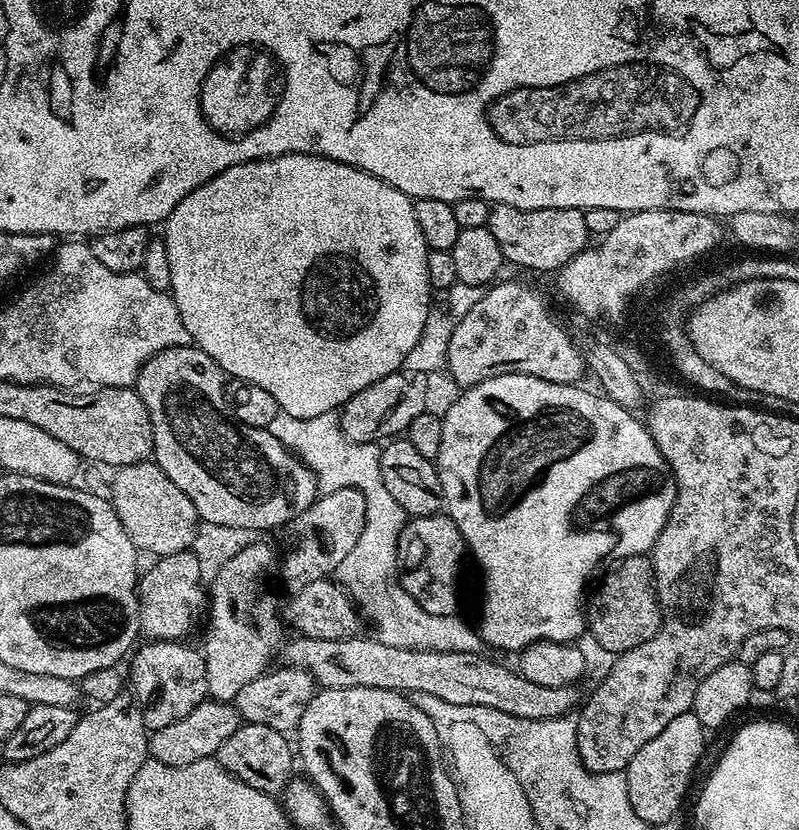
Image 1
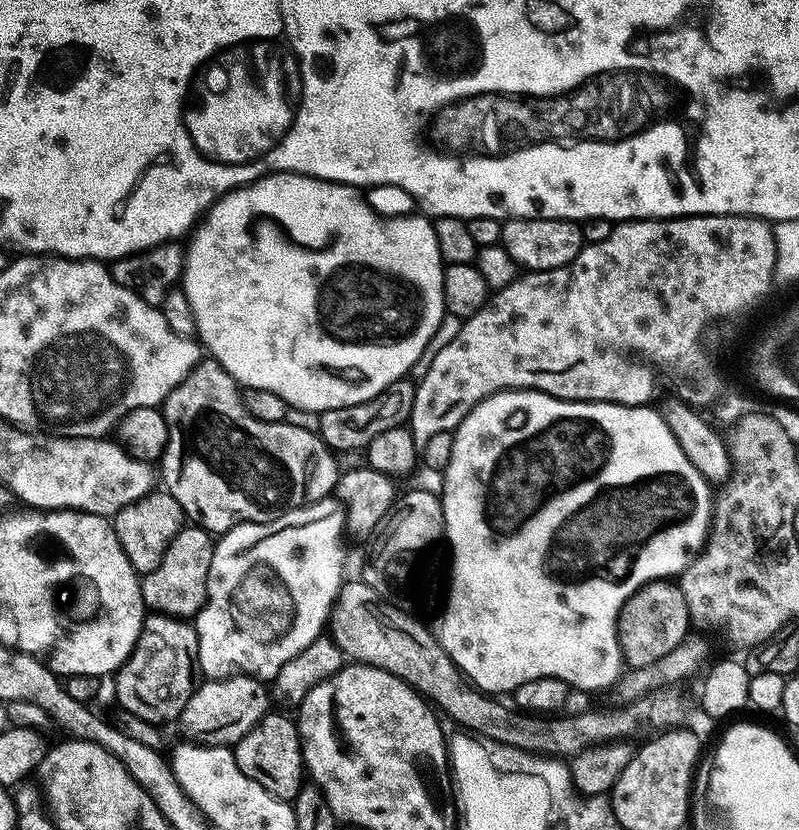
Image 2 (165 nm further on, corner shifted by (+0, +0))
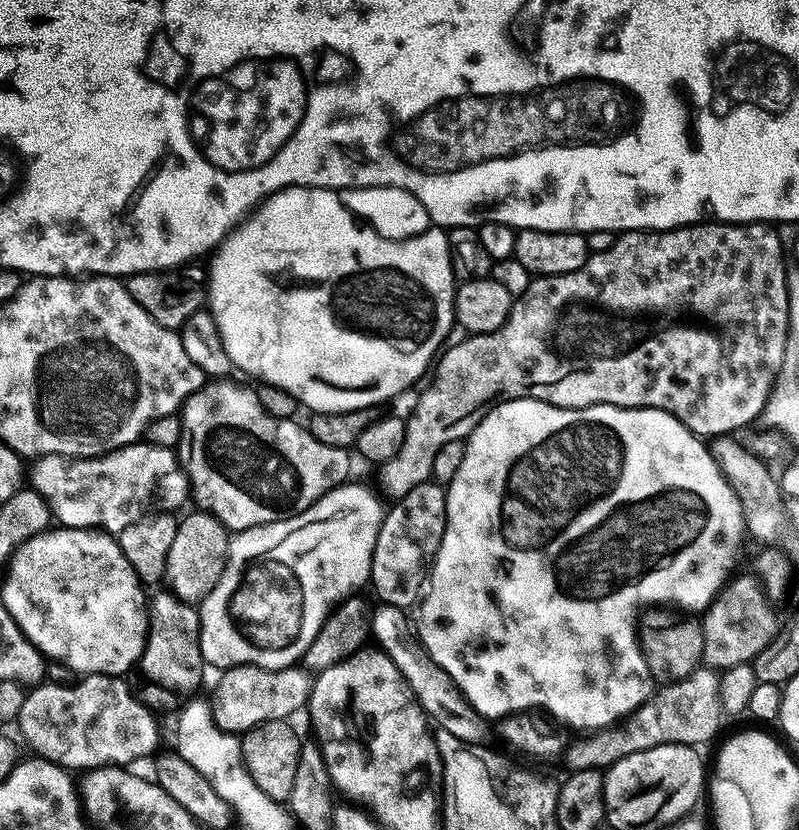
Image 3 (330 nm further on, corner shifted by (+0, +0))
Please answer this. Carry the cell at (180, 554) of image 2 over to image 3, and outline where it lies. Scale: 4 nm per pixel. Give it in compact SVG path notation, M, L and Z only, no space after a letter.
M192 510L185 520L181 519L176 525L174 543L170 546L164 571L164 580L172 595L186 604L199 605L200 601L214 589L223 572L229 539L229 529L225 528L211 512Z

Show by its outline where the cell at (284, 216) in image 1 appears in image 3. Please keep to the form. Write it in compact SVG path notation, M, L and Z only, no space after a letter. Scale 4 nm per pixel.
M282 188L279 192L273 192L267 197L249 215L247 218L240 220L238 224L220 241L218 247L211 253L212 265L208 268L208 292L206 288L206 308L212 313L214 322L218 326L218 334L222 338L222 346L226 350L226 354L232 359L232 368L238 370L241 368L248 376L257 376L257 381L273 384L282 390L286 390L286 394L290 394L301 405L304 404L309 408L309 413L317 412L349 412L350 410L358 410L359 408L370 408L380 406L383 400L392 400L399 392L404 392L424 371L429 371L430 365L437 359L438 353L444 348L444 340L448 337L448 332L454 323L454 313L452 303L456 297L456 285L458 283L456 275L452 272L452 252L448 248L448 232L439 226L431 226L417 236L406 237L404 240L395 240L394 238L383 237L367 223L361 222L353 213L346 208L339 200L339 191L330 188Z

